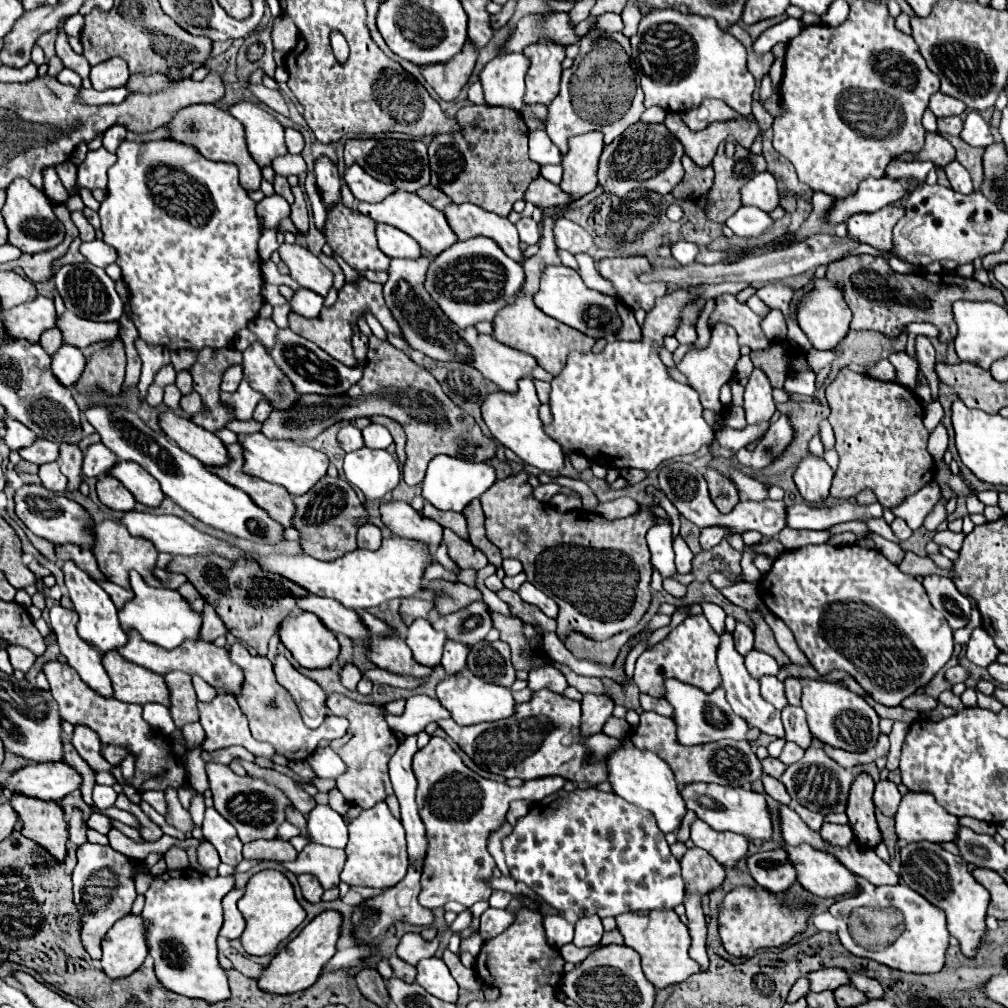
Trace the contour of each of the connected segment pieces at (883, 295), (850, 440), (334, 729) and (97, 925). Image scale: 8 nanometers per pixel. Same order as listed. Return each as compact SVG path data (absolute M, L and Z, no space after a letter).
M846 256L828 264L826 278L840 284L844 300L852 310L852 330L878 330L888 336L896 336L910 322L932 322L940 328L940 338L950 342L956 336L956 322L952 304L956 300L990 300L1004 306L1004 296L994 286L982 286L974 278L960 278L956 274L936 274L934 280L928 280L922 274L898 274L890 268L884 256Z
M843 368L826 386L826 398L832 408L828 422L834 428L840 456L830 496L848 500L870 488L884 508L894 508L934 478L934 458L928 452L928 432L922 424L924 404L910 388Z
M236 642L230 648L230 660L234 664L238 664L244 672L244 682L240 688L240 694L236 696L242 714L248 718L250 722L250 732L256 740L260 742L268 742L276 748L278 754L282 754L286 760L306 760L318 746L320 740L336 740L340 736L344 736L344 732L348 730L348 720L340 718L340 716L326 716L324 724L316 730L308 728L300 716L300 708L294 702L292 694L278 684L270 660L266 656L252 656L248 652L248 648L240 642Z
M82 844L78 848L78 864L74 868L74 902L78 906L78 912L84 916L82 924L82 942L88 954L94 960L100 960L100 944L106 936L106 932L112 928L120 916L130 914L132 904L136 900L136 888L134 880L130 880L130 864L114 864L114 850L110 846L100 848L98 844Z

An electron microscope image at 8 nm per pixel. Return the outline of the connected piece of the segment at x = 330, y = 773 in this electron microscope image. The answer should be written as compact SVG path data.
M318 748L312 758L308 758L308 764L312 766L312 770L316 772L318 778L330 778L336 780L338 776L342 776L346 772L346 764L342 762L342 758L330 748Z

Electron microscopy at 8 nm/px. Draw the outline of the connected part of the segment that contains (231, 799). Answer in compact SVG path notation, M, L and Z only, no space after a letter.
M206 764L206 774L214 798L214 808L236 828L238 838L248 844L252 840L272 840L276 838L278 826L286 820L284 816L284 804L290 804L288 798L272 784L266 784L264 780L256 780L252 776L236 776L230 766L224 764Z

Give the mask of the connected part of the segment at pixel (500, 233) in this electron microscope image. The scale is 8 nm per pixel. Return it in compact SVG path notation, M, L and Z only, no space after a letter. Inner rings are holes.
M450 204L450 208L444 210L444 214L452 230L456 230L458 240L468 240L472 236L482 234L496 240L500 248L514 260L526 260L524 250L520 248L518 230L508 218L502 218L472 204Z

